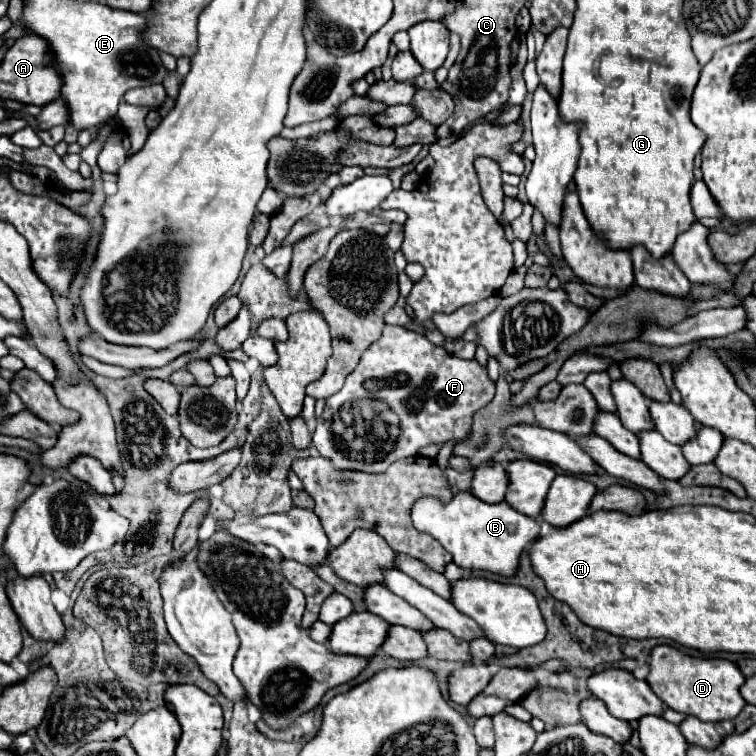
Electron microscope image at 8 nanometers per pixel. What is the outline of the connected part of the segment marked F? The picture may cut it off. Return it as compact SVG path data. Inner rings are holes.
M385 326L383 336L363 352L359 366L347 376L345 386L327 398L329 416L317 418L313 432L313 444L323 458L329 458L339 470L357 472L383 472L399 458L415 456L419 448L427 444L443 444L451 438L463 438L473 424L473 414L487 406L495 396L495 384L489 380L487 370L475 360L461 360L447 354L445 348L431 344L423 334L405 330L401 326ZM361 398L383 400L399 416L399 438L393 444L393 452L377 452L375 456L363 456L341 452L331 430L333 416L345 402Z

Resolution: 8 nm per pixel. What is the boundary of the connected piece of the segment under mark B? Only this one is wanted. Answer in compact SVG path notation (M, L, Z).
M459 492L457 496L453 496L453 500L449 504L441 504L435 498L421 498L415 502L413 510L411 510L411 518L417 530L431 534L433 538L437 538L441 542L441 546L451 552L453 562L463 568L463 570L485 570L491 574L499 574L505 578L511 578L517 574L519 568L519 556L525 550L525 546L529 542L533 542L539 536L539 522L531 516L519 514L517 510L513 510L511 506L507 506L505 502L499 504L485 504L479 498L475 498L471 492Z

